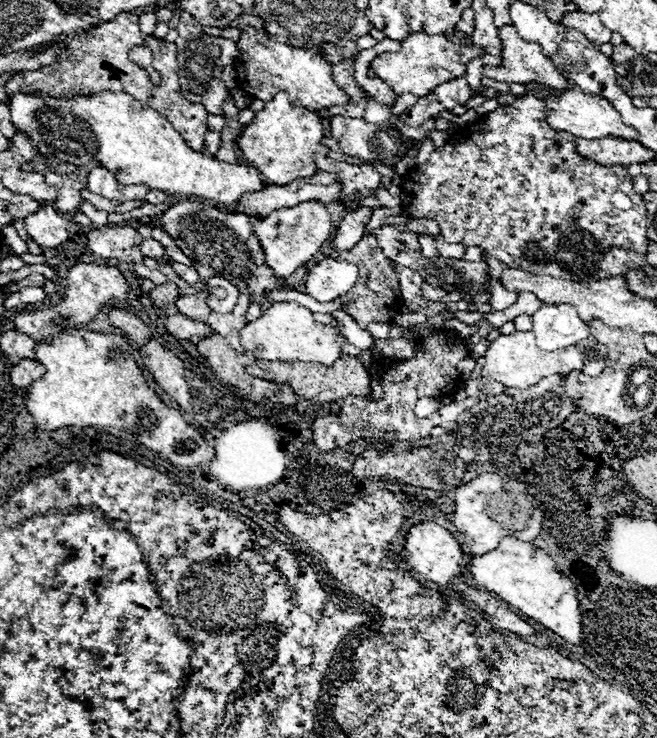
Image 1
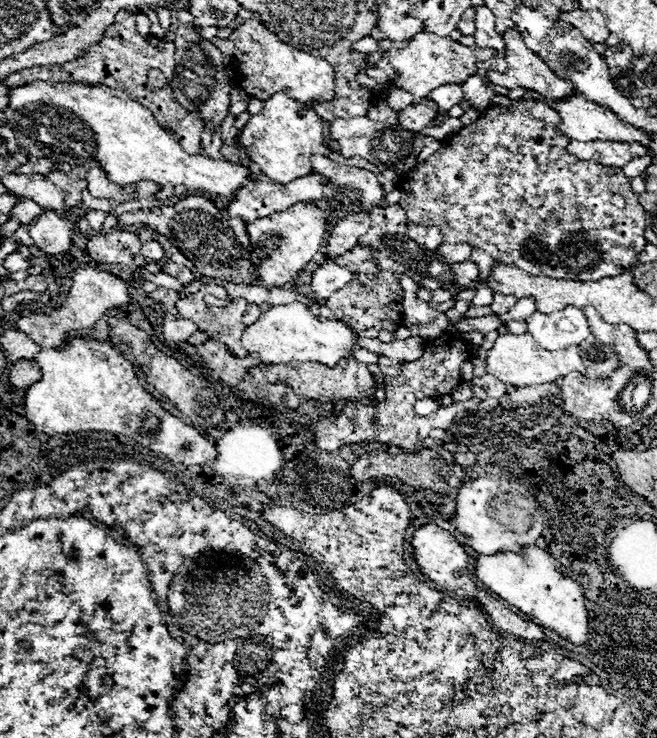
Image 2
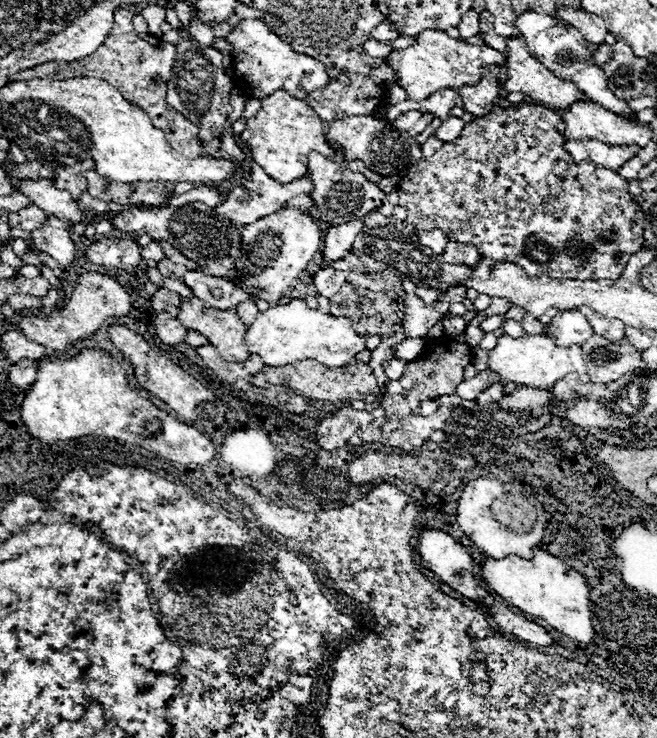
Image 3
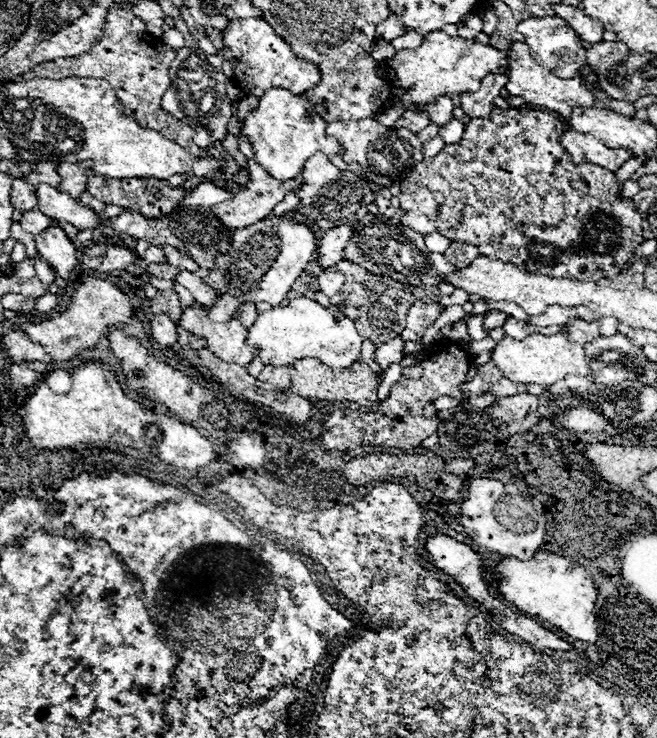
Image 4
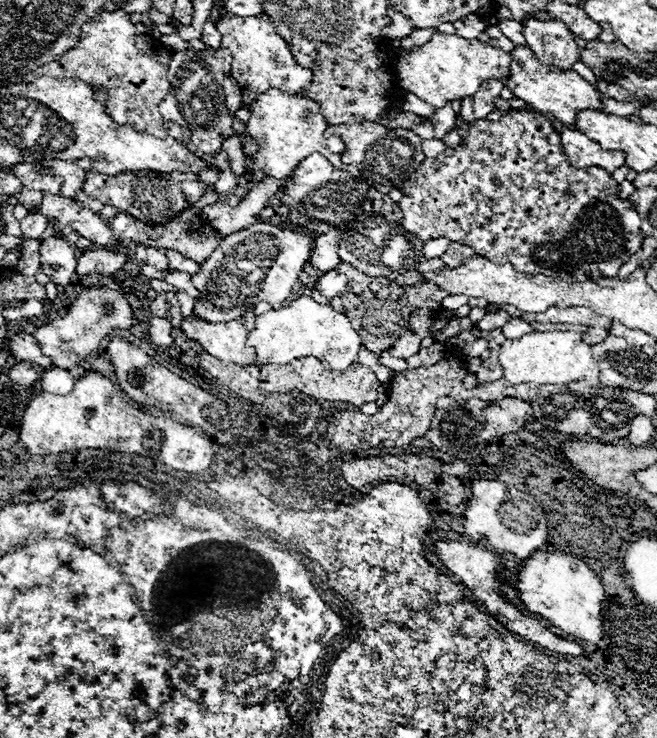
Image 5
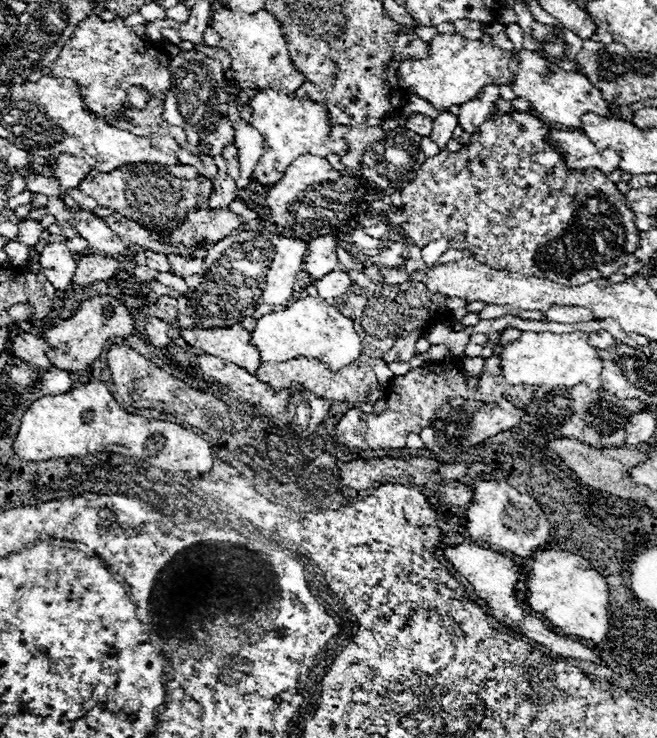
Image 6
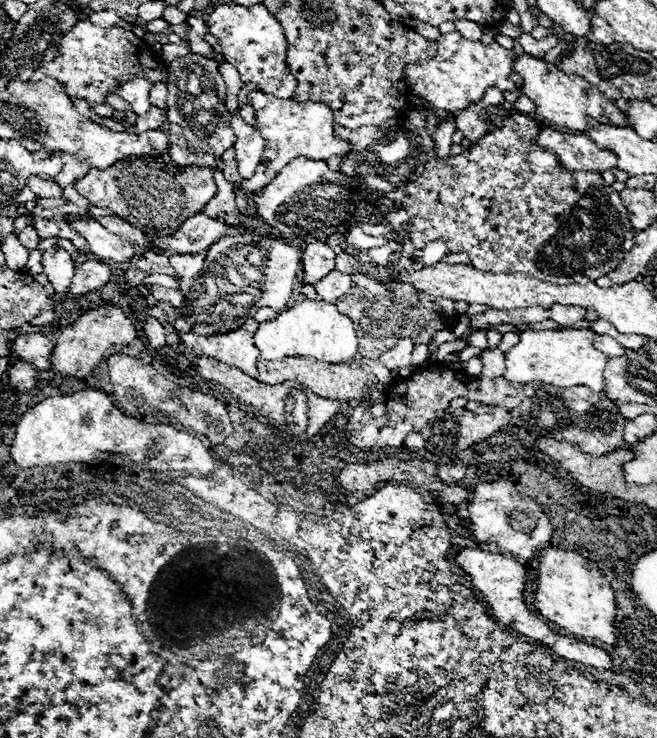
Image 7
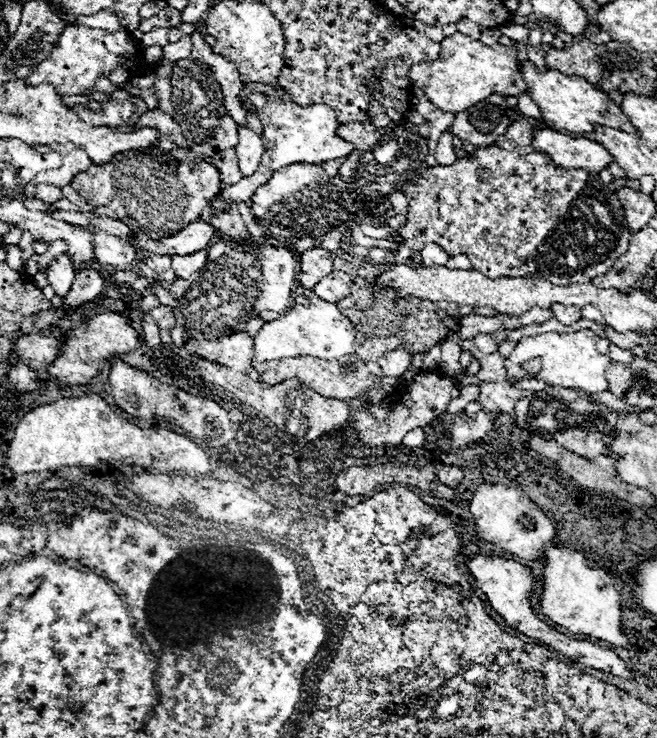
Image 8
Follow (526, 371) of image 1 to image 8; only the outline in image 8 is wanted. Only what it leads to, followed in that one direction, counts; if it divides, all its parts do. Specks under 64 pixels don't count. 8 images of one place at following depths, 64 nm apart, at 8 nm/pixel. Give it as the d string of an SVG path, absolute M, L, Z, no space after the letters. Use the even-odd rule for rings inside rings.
M578 330L578 332L568 332L568 334L546 332L546 334L538 334L538 336L524 336L516 344L516 348L510 352L510 356L506 358L508 378L514 378L514 380L538 378L538 380L544 380L552 386L580 388L580 390L586 390L588 394L604 392L604 390L608 390L604 370L606 370L610 358L596 350L596 340L598 340L598 336L592 330ZM532 358L540 358L542 368L538 374L528 376L528 372L522 368L522 364Z

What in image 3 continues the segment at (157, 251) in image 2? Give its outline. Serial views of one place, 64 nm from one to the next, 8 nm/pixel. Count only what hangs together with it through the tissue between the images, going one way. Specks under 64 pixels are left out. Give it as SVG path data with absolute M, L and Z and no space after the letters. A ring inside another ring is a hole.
M152 240L148 246L144 246L144 248L142 248L142 258L144 258L144 260L154 260L154 262L160 262L160 260L164 260L164 252L162 252L160 244Z

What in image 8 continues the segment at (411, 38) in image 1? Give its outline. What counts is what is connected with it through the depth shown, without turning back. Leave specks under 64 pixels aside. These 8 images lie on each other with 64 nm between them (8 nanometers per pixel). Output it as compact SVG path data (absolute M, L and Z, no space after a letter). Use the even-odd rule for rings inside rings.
M456 32L446 36L442 42L440 58L434 62L416 64L410 68L410 84L424 92L424 96L444 112L462 112L474 106L480 100L486 100L490 94L498 92L502 96L518 96L526 92L526 82L518 72L516 48L514 46L486 46L480 40L466 38L464 34Z

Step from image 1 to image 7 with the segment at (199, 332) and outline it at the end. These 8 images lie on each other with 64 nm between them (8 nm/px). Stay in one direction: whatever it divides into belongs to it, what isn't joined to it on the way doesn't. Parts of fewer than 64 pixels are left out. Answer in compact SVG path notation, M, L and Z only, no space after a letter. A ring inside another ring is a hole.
M152 316L146 318L144 334L146 334L148 344L150 344L151 348L161 348L166 345L166 332L164 332L164 326L162 326L156 318L152 318Z

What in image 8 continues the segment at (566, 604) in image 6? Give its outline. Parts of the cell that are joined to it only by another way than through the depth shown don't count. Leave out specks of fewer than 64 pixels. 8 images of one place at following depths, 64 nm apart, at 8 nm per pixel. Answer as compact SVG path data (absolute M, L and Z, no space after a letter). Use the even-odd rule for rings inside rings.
M548 548L544 560L544 586L540 598L542 614L574 634L586 634L622 648L628 646L626 636L620 632L620 596L614 590L610 576L580 552L568 548Z

